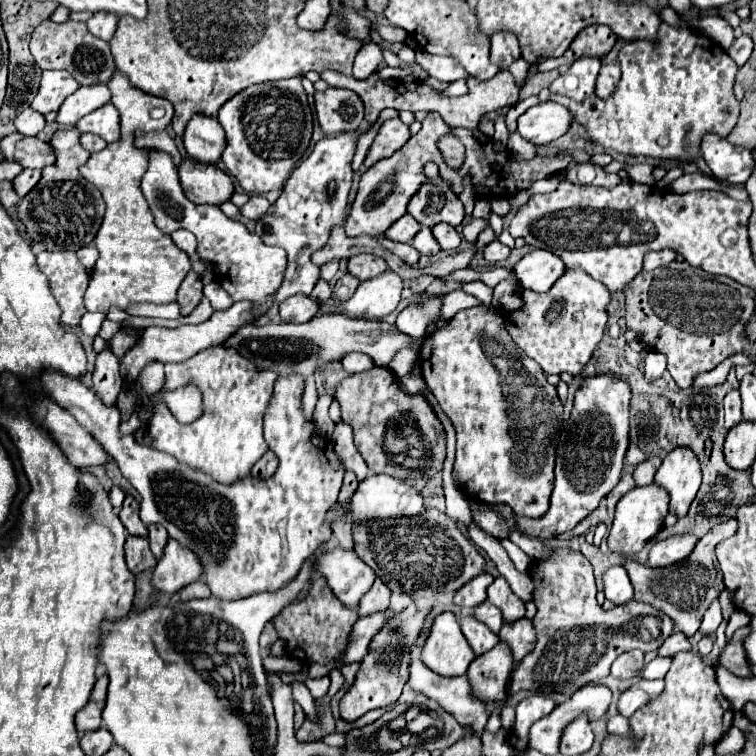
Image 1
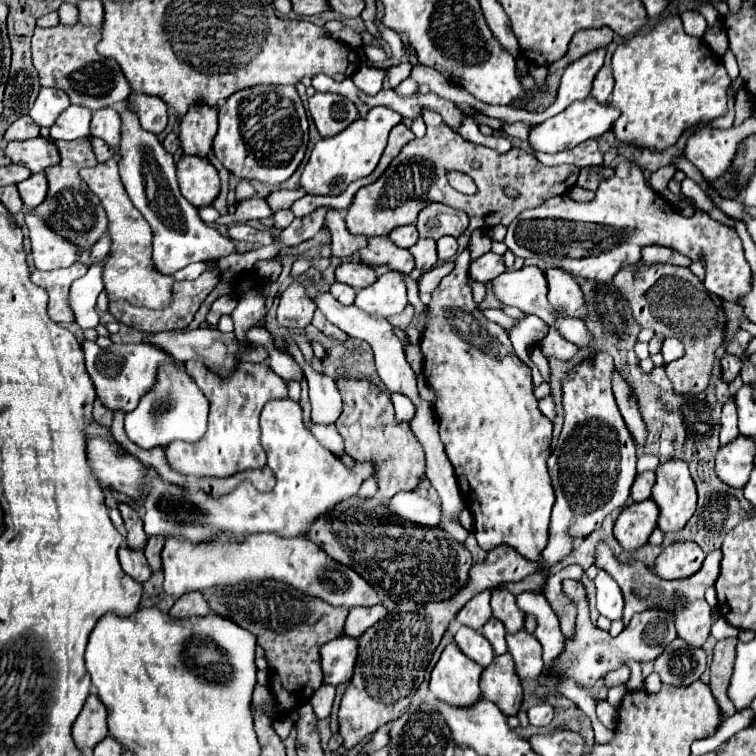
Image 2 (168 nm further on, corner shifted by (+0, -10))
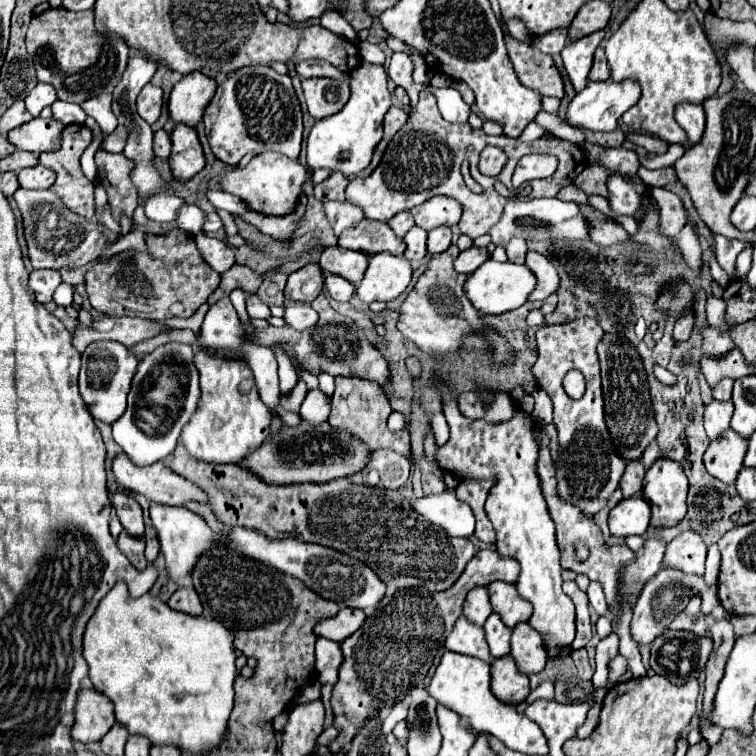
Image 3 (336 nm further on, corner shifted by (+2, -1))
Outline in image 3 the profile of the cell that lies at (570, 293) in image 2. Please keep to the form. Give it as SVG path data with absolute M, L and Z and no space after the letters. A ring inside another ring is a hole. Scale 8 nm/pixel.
M529 251L525 265L529 265L529 269L537 277L537 287L531 293L531 299L545 299L545 297L549 297L551 293L555 293L559 289L559 281L561 281L559 273L557 273L557 269L553 267L553 263L545 255Z

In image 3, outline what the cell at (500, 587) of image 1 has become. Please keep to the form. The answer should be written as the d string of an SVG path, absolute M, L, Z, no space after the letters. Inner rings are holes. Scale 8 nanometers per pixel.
M493 581L493 585L489 585L487 591L489 591L493 611L501 615L507 627L515 627L517 623L529 621L531 605L529 601L519 597L515 585L505 583L505 581Z

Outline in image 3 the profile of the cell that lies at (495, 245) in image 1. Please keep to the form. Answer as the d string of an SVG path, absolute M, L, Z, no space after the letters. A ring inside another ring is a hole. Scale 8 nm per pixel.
M471 247L467 251L461 251L457 261L455 261L455 269L457 273L473 273L475 269L479 269L485 261L489 261L489 251L483 247Z

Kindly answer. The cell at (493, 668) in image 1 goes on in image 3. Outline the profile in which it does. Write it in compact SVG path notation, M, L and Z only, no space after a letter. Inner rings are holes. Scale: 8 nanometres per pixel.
M505 655L491 661L491 691L507 705L517 705L529 695L529 679L517 671L513 657Z

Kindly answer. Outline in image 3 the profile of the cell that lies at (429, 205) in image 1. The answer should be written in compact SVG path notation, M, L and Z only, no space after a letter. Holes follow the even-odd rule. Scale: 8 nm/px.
M433 197L429 201L425 201L423 205L417 205L411 209L413 213L413 219L415 223L425 229L425 231L431 231L435 227L441 227L441 225L455 225L459 223L461 219L461 205L459 201L455 199L449 199L449 197Z

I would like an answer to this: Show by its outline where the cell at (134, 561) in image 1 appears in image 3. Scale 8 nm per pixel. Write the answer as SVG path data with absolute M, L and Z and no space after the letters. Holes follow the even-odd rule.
M121 531L121 535L117 537L117 545L119 549L125 553L125 557L129 559L129 563L135 567L135 569L145 569L149 563L143 555L143 549L145 549L145 541L141 537L131 537L129 533Z

